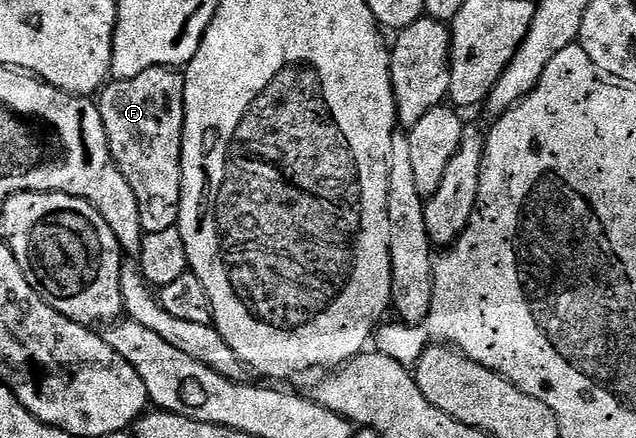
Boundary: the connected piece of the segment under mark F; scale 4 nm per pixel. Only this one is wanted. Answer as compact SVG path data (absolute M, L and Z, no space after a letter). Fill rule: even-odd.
M155 66L133 78L112 80L99 91L98 105L112 158L138 200L140 229L147 235L175 227L180 221L183 77L175 69Z

